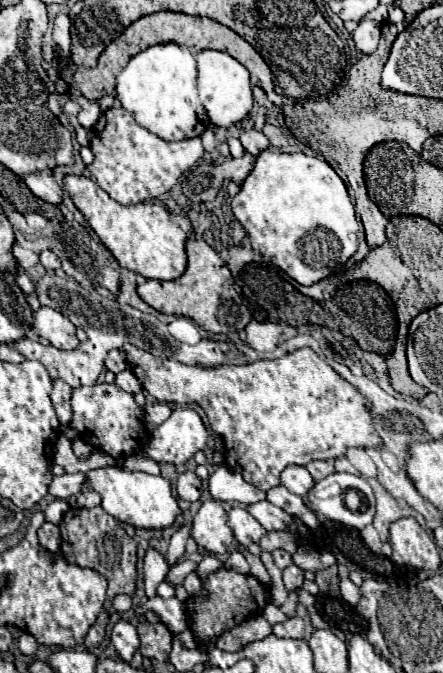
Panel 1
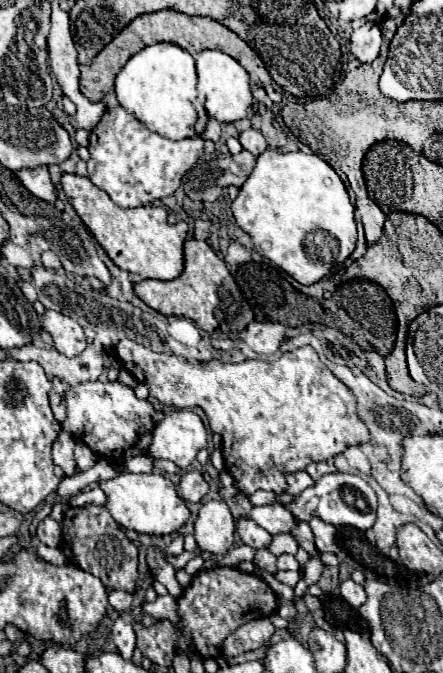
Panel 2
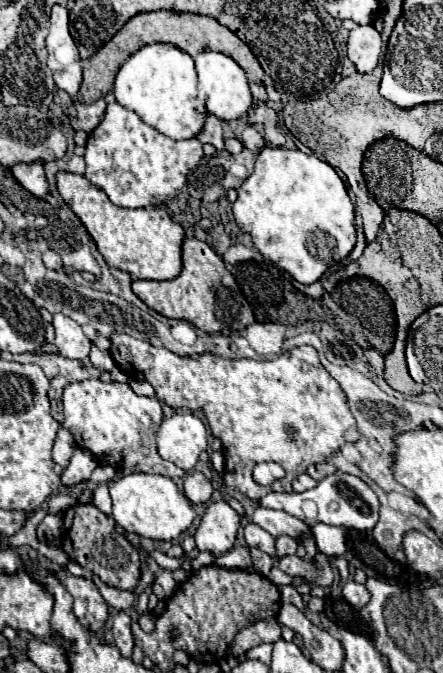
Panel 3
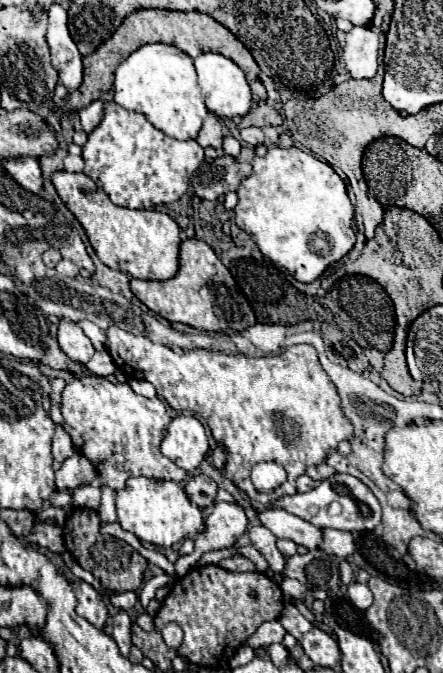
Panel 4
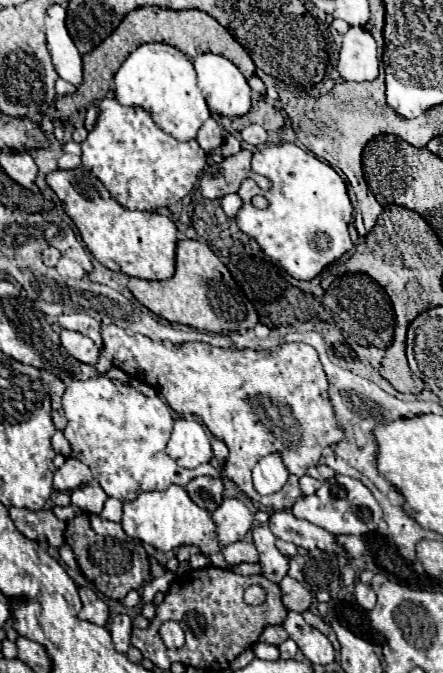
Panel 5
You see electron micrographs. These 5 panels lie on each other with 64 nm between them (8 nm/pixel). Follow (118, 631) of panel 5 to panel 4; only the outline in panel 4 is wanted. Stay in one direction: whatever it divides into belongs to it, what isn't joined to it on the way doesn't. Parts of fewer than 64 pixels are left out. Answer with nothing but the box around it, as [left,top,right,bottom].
[112,612,132,656]

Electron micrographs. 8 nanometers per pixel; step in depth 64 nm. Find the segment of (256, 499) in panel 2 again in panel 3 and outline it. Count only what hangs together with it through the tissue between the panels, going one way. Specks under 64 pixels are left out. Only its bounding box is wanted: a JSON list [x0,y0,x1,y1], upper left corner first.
[258,472,378,530]

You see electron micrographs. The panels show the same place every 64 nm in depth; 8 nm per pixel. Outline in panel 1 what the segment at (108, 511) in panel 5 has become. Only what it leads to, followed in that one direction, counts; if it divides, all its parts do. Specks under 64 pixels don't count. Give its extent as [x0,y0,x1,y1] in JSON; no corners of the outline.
[76,492,100,508]

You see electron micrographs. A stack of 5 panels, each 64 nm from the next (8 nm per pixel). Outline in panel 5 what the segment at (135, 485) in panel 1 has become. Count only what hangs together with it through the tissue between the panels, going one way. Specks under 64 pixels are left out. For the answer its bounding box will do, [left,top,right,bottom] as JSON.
[122,484,228,568]

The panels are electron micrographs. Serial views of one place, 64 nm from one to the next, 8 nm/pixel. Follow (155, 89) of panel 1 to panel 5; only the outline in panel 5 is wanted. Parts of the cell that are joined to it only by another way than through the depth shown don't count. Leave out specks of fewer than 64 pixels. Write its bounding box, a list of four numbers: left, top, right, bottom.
[114,44,210,142]

